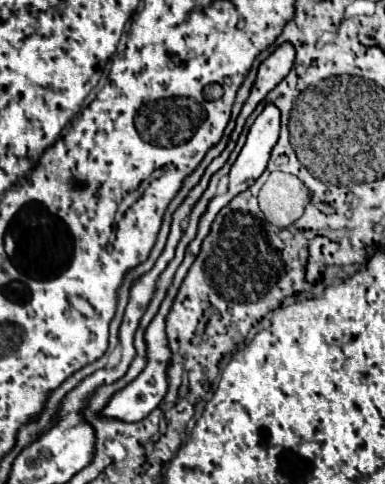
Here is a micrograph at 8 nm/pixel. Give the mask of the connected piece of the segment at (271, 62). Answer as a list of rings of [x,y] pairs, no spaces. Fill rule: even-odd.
[[[283,43],[279,45],[261,65],[259,65],[259,71],[257,71],[257,79],[251,87],[251,93],[243,105],[245,113],[241,113],[241,117],[237,119],[237,129],[243,127],[245,123],[245,115],[247,111],[255,109],[257,103],[289,73],[289,69],[293,67],[293,59],[295,59],[295,49],[293,45],[289,43]]]

